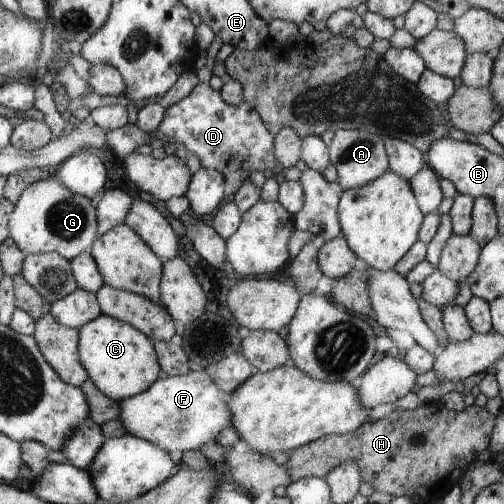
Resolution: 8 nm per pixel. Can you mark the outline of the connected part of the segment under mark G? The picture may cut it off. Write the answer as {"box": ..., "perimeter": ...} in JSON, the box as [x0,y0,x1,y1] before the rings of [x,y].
{"box":[10,176,98,261],"perimeter":[[[51,176],[32,183],[15,202],[10,237],[25,255],[58,253],[71,261],[90,250],[98,234],[98,206],[91,199],[74,194]]]}

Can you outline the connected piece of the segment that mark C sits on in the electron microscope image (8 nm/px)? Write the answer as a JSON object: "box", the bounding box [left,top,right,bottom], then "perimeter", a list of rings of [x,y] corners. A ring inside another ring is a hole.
{"box":[79,313,162,403],"perimeter":[[[104,313],[79,330],[79,359],[94,386],[117,403],[151,388],[162,374],[151,339],[131,324]]]}

